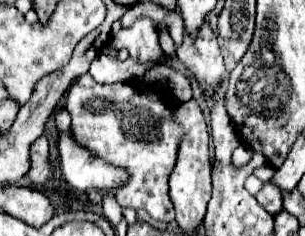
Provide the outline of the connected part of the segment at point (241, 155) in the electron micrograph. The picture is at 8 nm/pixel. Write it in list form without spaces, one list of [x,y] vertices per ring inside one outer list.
[[[240,145],[240,147],[232,153],[232,165],[234,165],[234,167],[242,167],[242,165],[246,165],[246,163],[250,161],[250,157],[252,157],[252,151],[250,151],[248,147]]]

